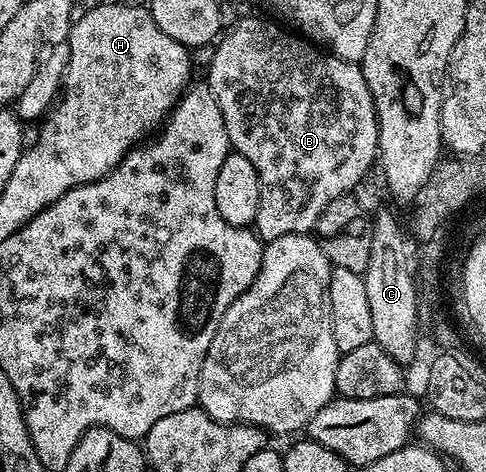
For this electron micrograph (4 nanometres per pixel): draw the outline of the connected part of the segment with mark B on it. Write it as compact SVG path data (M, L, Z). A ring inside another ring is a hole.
M259 16L238 18L236 24L226 29L223 37L216 43L215 58L207 67L207 73L209 73L207 85L219 104L219 112L223 112L223 124L227 128L230 147L236 153L247 156L247 160L251 160L251 165L255 167L255 172L259 176L259 184L261 185L259 212L255 216L253 226L257 237L261 239L262 243L275 240L279 236L308 234L316 231L317 221L323 212L323 208L327 208L327 204L331 200L356 191L355 188L360 184L361 177L372 166L374 169L375 163L378 161L377 113L373 107L373 97L367 88L367 80L363 80L363 72L360 65L355 62L348 62L342 58L336 58L334 54L318 48L304 37L290 32L284 25L278 24L276 21L273 22L268 22L267 19L259 18Z

